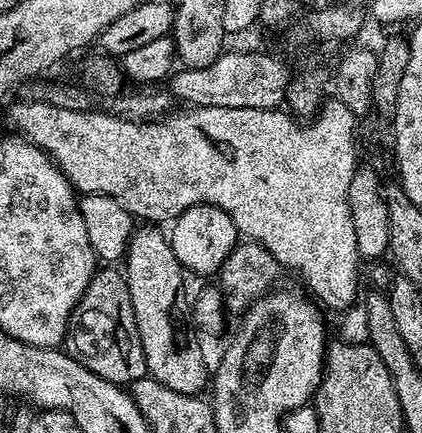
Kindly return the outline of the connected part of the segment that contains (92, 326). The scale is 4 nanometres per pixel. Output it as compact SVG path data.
M101 267L87 283L79 303L69 315L69 329L65 333L63 348L87 371L95 371L99 379L107 379L122 387L146 376L143 343L131 307L131 291L127 291L125 274L117 267Z

